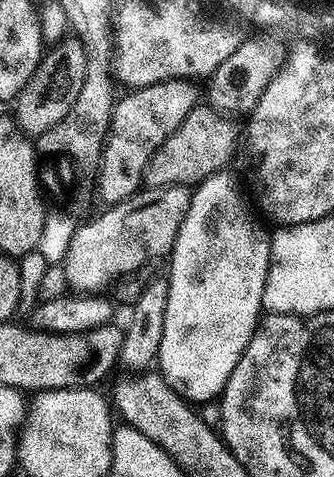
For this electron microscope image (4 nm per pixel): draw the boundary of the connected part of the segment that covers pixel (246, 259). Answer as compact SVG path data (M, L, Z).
M223 169L210 175L206 180L197 184L193 188L188 205L188 213L180 225L180 233L176 233L174 248L168 256L170 263L170 273L167 272L168 281L168 303L166 303L166 313L164 313L164 335L160 341L159 353L156 360L159 372L165 381L178 395L181 395L187 402L199 405L214 398L219 398L223 389L226 387L227 379L231 376L232 369L235 368L237 361L243 355L244 349L247 348L248 341L251 340L252 333L258 326L258 321L262 316L262 301L264 285L267 283L267 273L270 268L270 248L271 236L266 233L265 229L258 224L259 216L246 204L246 199L242 196L242 191L238 188L238 183L229 175L229 170Z

